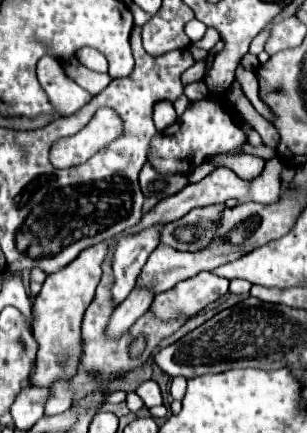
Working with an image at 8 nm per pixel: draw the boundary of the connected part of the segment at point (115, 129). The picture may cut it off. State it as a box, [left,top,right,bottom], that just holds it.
[50,109,122,169]

